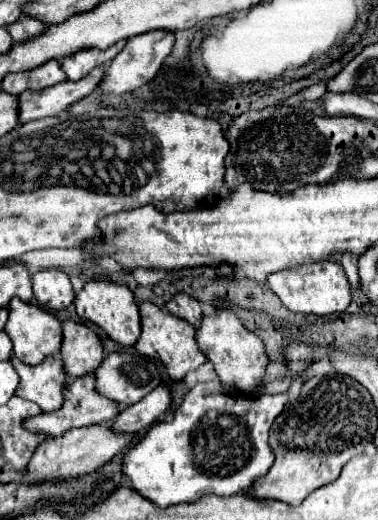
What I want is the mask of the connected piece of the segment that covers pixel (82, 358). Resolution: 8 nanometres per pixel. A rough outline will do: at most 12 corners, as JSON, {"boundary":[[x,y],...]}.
{"boundary":[[64,321],[68,375],[92,375],[104,355],[90,327]]}

